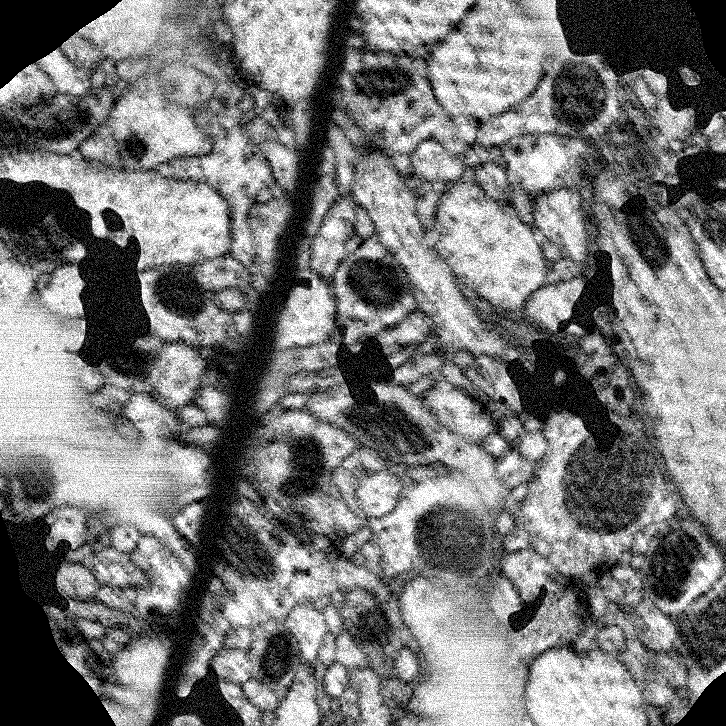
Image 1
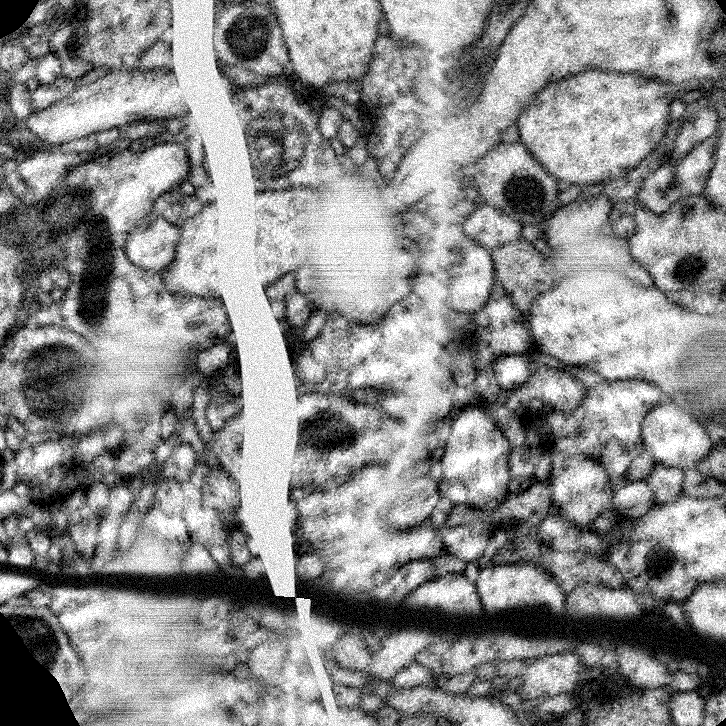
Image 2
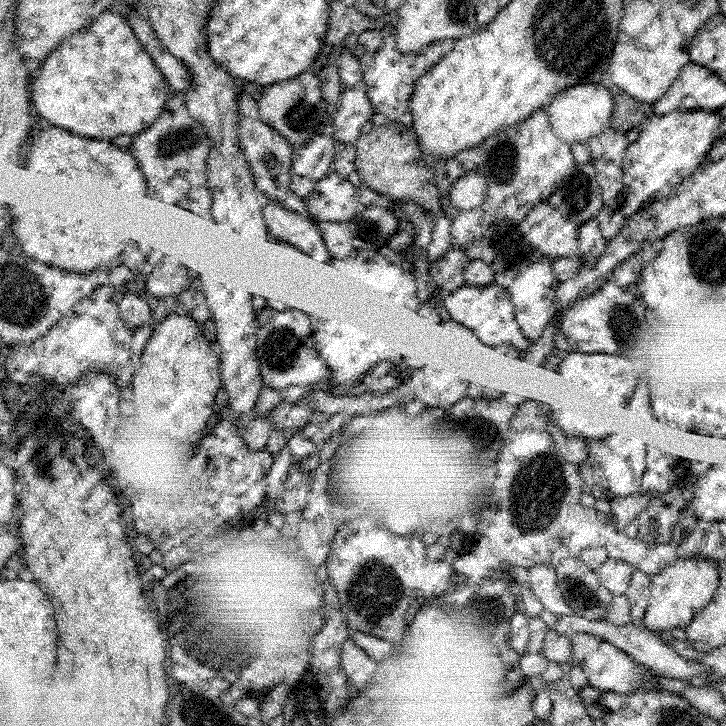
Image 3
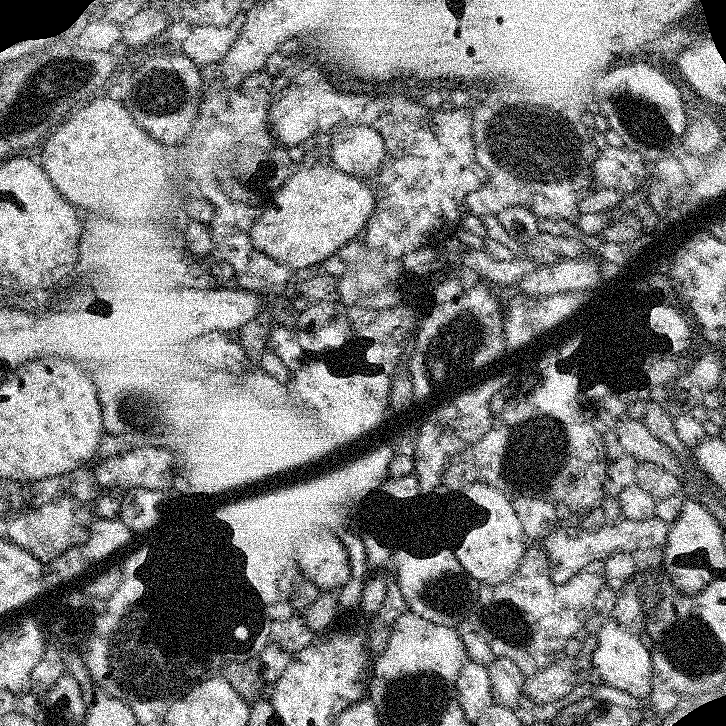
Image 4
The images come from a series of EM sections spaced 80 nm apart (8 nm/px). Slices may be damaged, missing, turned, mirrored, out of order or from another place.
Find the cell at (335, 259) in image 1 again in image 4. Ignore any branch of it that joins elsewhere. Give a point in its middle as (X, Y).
(216, 350)

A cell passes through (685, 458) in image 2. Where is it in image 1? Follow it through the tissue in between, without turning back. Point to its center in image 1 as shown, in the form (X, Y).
(73, 290)

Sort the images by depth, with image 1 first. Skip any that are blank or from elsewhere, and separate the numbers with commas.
1, 3, 4, 2

